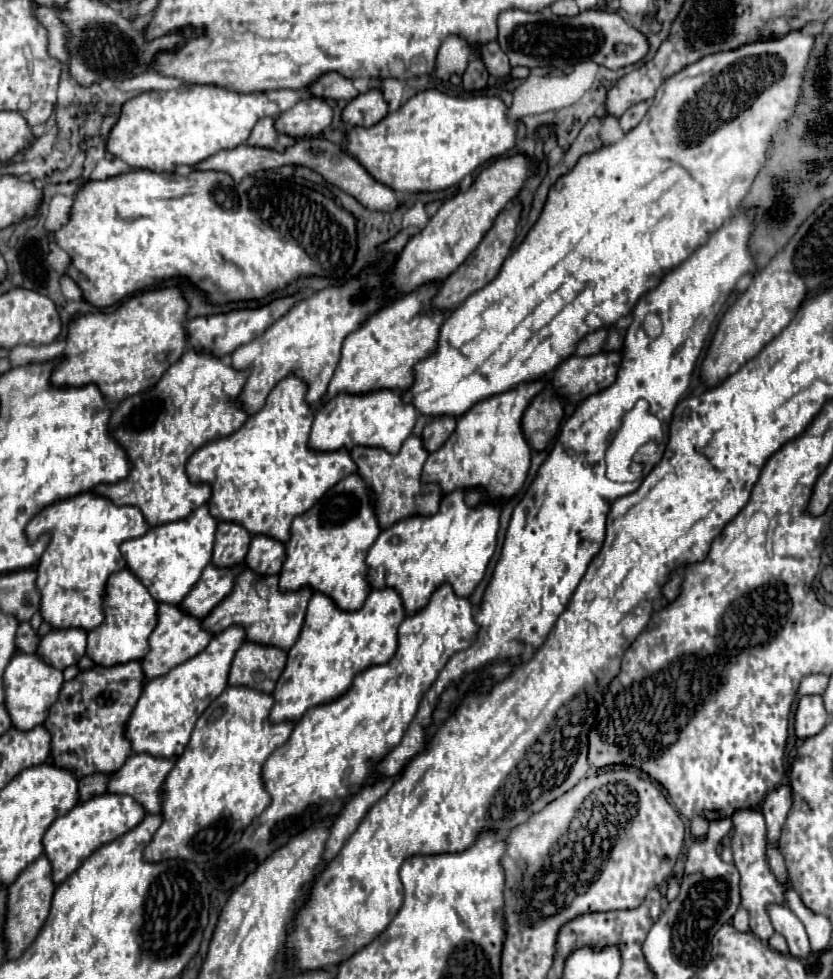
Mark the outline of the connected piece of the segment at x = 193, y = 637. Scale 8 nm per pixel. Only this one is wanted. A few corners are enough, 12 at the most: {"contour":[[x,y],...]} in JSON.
{"contour":[[158,606],[140,660],[144,684],[208,646],[198,618]]}

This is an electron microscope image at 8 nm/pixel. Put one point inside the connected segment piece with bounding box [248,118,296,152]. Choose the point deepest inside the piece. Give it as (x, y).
(264, 135)

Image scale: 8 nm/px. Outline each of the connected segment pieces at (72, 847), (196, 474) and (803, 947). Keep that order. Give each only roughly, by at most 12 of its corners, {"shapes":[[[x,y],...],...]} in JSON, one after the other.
{"shapes":[[[102,794],[54,820],[42,838],[54,884],[130,832],[144,808]],[[288,376],[238,432],[186,462],[218,522],[286,544],[292,520],[356,472],[308,448]],[[770,904],[768,916],[784,934],[790,954],[810,956],[802,922],[784,904]]]}

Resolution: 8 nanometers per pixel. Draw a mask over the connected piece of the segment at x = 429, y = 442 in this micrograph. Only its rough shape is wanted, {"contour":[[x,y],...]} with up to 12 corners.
{"contour":[[450,416],[430,420],[422,432],[426,452],[432,454],[454,432]]}

